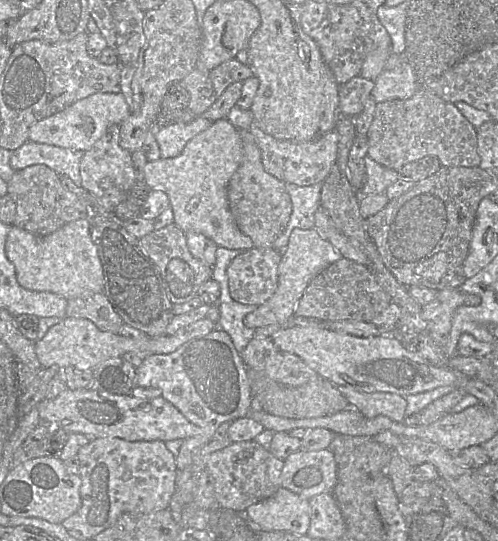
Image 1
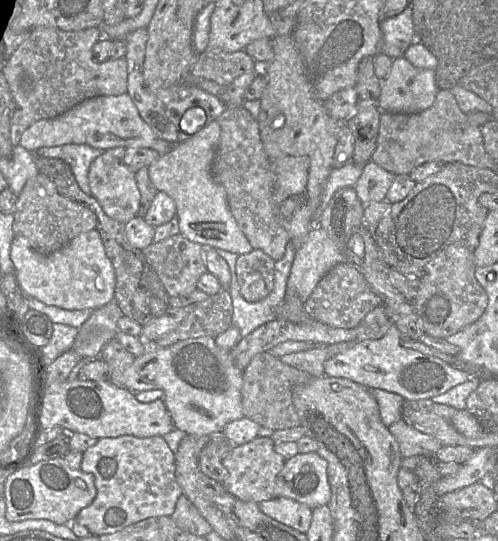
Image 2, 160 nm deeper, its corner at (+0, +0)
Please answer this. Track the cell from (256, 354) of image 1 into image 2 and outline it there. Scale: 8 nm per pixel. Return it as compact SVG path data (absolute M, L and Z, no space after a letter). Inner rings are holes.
M340 342L331 345L314 345L308 350L291 353L279 358L283 363L305 371L312 377L324 374L324 363L333 356L346 351L352 342Z

